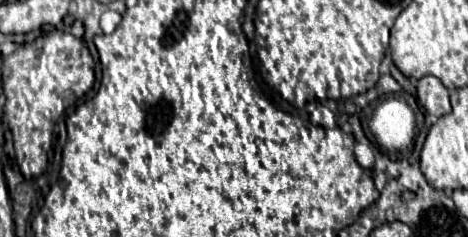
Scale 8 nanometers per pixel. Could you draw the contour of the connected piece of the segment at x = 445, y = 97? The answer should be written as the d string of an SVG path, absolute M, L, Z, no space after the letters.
M423 77L417 83L417 97L421 101L421 105L427 109L427 113L441 117L451 113L451 105L449 105L449 91L447 87L437 79L437 77Z

